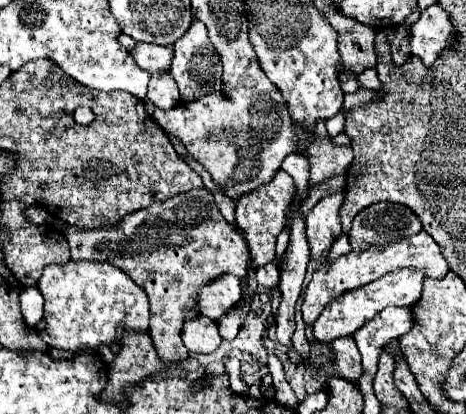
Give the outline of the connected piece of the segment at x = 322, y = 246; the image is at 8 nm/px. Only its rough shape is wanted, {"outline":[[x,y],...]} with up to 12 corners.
{"outline":[[342,193],[326,195],[306,217],[310,257],[340,237]]}

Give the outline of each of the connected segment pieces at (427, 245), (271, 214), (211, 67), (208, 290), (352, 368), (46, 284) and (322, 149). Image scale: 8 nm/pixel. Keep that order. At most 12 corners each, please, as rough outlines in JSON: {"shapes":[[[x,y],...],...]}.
{"shapes":[[[420,231],[386,247],[324,261],[302,301],[312,325],[324,305],[398,269],[432,279],[450,269]],[[278,169],[240,197],[236,225],[252,269],[276,257],[276,237],[296,195]],[[202,21],[172,47],[184,103],[222,89],[222,61]],[[224,275],[198,293],[200,313],[218,321],[240,301],[240,279]],[[354,337],[332,341],[334,371],[348,381],[358,379],[360,353]],[[48,265],[48,347],[78,353],[148,333],[148,295],[118,267]],[[332,139],[300,145],[310,159],[310,185],[346,173],[352,161],[348,145]]]}

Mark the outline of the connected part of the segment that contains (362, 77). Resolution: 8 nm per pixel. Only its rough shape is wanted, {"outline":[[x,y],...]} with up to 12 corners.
{"outline":[[364,69],[358,75],[360,87],[378,91],[382,81],[376,69]]}

